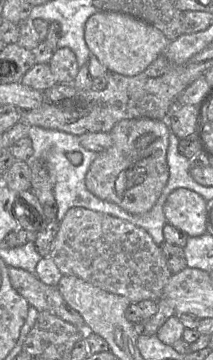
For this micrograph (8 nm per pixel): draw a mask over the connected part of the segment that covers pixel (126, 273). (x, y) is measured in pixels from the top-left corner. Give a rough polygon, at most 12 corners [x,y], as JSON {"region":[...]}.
{"region":[[72,207],[48,257],[131,303],[172,275],[161,247],[120,218]]}

